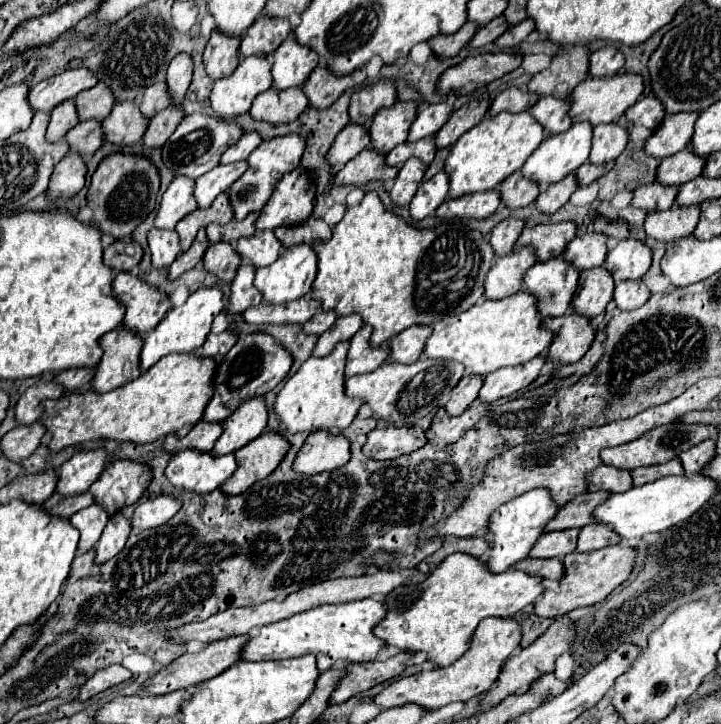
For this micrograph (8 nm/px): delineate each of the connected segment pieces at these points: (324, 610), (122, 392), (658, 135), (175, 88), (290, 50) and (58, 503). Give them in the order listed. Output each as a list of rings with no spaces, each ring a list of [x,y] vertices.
[[[361,599],[341,605],[319,605],[315,609],[297,613],[289,619],[265,625],[257,635],[249,637],[241,651],[241,661],[267,661],[267,659],[289,659],[313,653],[317,657],[319,673],[329,671],[337,663],[363,663],[375,661],[379,649],[385,645],[373,635],[373,623],[385,617],[383,601]]]
[[[175,353],[165,355],[165,359],[159,359],[141,377],[109,393],[89,389],[83,393],[65,393],[57,401],[45,401],[47,419],[43,419],[43,425],[53,433],[49,449],[61,451],[69,445],[93,439],[149,443],[169,433],[185,437],[187,431],[201,419],[205,405],[213,397],[215,371],[217,361],[211,357]]]
[[[673,113],[663,119],[663,123],[653,131],[653,135],[645,143],[645,153],[657,159],[669,157],[691,145],[693,125],[699,113]]]
[[[179,53],[173,57],[167,69],[167,85],[169,93],[173,95],[173,105],[181,105],[185,91],[193,77],[193,59],[189,53]]]
[[[295,37],[285,39],[273,53],[273,85],[277,89],[303,85],[317,61],[319,55],[311,47],[297,43]]]
[[[57,491],[51,495],[49,501],[43,503],[43,509],[51,515],[59,515],[59,517],[65,517],[69,519],[71,515],[75,515],[77,511],[85,509],[87,505],[93,505],[95,499],[89,491],[85,493],[79,493],[79,495],[73,495],[73,497],[65,497],[65,495],[59,495]]]

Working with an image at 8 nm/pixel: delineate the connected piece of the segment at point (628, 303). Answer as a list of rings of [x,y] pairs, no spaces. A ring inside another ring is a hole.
[[[637,279],[637,281],[619,281],[615,283],[615,303],[619,309],[637,309],[641,307],[647,299],[651,297],[651,291],[647,285]]]

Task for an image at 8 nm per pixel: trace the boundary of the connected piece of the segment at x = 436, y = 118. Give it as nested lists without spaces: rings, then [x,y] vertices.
[[[441,101],[441,103],[435,103],[435,105],[427,105],[417,115],[417,121],[411,125],[407,141],[413,143],[413,141],[419,141],[423,137],[435,135],[447,123],[451,111],[453,111],[453,105],[447,103],[447,101]]]

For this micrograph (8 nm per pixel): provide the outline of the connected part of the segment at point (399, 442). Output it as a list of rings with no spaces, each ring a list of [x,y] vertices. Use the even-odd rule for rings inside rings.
[[[417,425],[409,427],[377,427],[367,435],[367,443],[363,447],[365,455],[371,459],[397,459],[405,453],[413,453],[427,443],[425,431]]]

